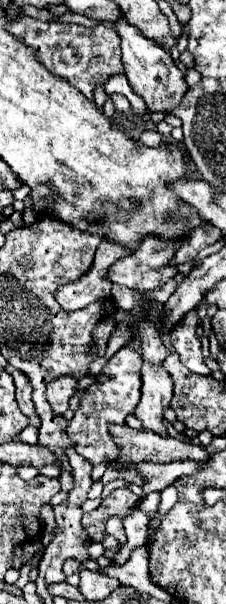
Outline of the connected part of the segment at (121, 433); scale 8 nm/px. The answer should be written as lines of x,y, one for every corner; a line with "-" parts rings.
113,426
111,434
117,444
121,444
121,464
139,464
139,462
175,462
175,460
195,460
205,462
209,454
203,446
191,442
179,442
175,438
163,438
147,430
133,430
129,426

